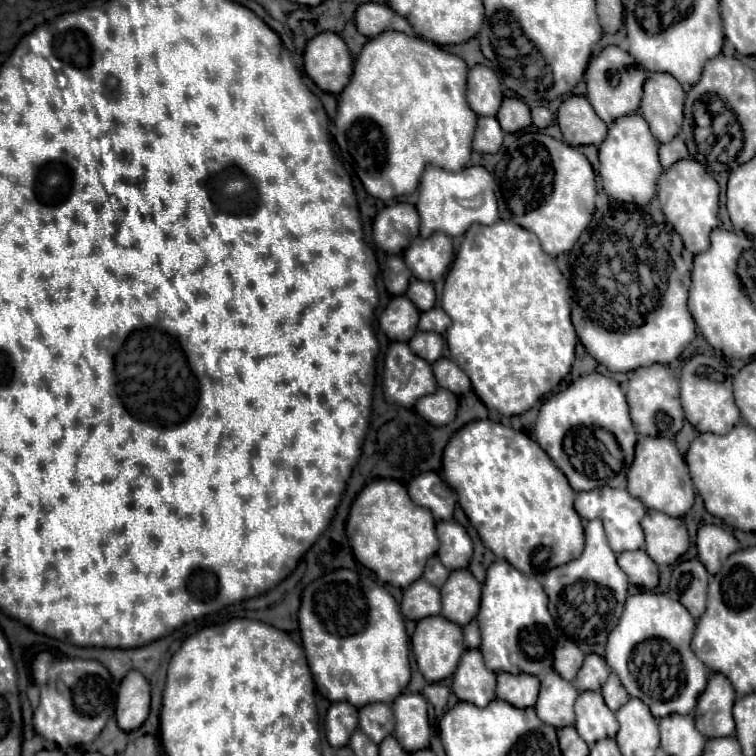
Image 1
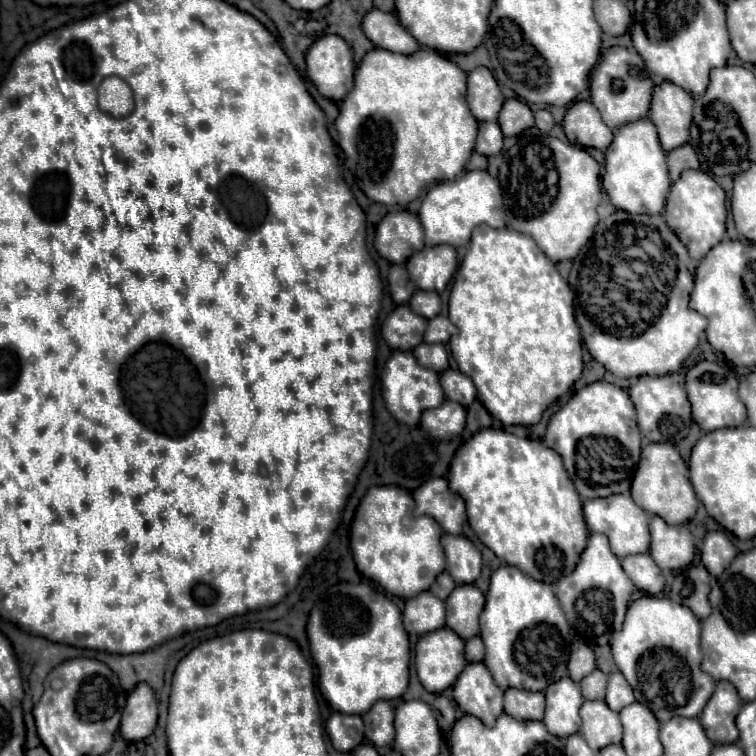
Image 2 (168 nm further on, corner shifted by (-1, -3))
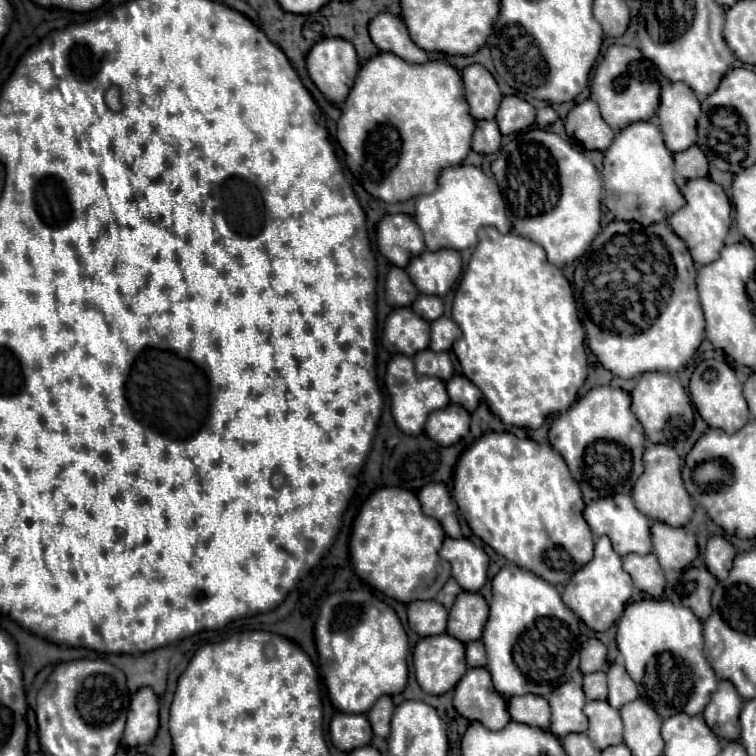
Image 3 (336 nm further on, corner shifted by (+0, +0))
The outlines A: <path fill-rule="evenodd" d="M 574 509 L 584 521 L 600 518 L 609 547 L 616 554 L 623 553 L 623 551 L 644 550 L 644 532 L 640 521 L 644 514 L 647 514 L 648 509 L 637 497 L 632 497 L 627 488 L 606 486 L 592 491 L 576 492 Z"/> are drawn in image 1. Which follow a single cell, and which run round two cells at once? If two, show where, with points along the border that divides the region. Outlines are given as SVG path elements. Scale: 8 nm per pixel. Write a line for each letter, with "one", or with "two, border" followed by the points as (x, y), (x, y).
A: one

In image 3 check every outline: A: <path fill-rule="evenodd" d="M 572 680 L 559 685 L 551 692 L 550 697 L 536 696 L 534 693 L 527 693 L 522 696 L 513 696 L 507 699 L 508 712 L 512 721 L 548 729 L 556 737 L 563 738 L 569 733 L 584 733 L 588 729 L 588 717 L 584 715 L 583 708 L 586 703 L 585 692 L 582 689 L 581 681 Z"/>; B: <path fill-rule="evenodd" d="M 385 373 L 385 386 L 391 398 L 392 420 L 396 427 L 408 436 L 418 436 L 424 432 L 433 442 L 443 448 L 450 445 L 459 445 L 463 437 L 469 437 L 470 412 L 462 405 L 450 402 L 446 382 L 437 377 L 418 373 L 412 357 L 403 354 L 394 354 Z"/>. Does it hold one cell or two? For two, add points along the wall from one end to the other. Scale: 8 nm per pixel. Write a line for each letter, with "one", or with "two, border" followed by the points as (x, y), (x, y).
A: two, border (548, 698), (547, 704), (550, 713), (548, 728)
B: two, border (450, 402), (441, 408), (436, 408), (426, 417), (423, 425), (424, 431)

